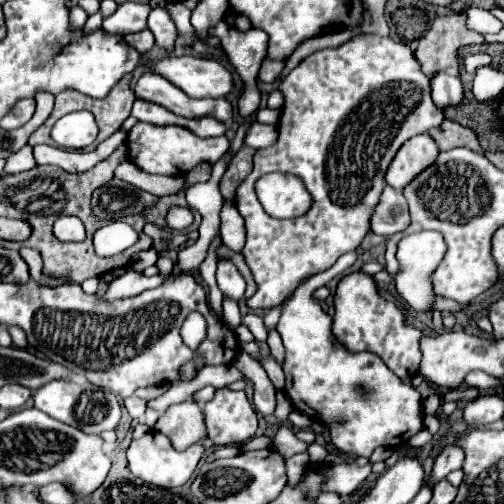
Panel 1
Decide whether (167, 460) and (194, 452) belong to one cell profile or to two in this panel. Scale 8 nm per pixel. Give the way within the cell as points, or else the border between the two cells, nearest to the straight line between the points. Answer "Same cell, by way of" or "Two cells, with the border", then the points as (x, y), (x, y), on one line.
Same cell, by way of (181, 460)

